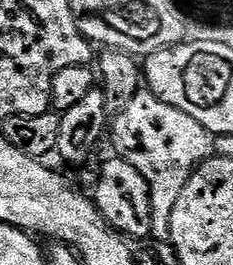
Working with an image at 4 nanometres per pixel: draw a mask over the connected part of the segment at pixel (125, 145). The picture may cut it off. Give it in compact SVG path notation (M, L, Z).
M141 89L121 113L113 116L110 137L111 133L115 154L126 159L146 181L151 201L151 238L169 242L170 216L178 195L202 160L200 124L184 111L162 103L147 89Z

